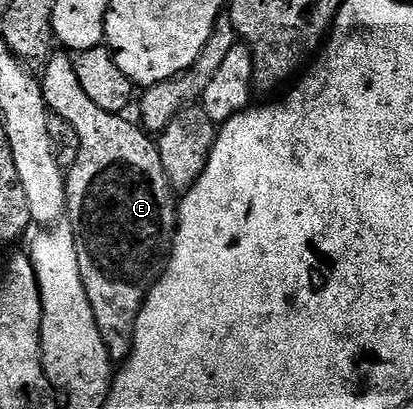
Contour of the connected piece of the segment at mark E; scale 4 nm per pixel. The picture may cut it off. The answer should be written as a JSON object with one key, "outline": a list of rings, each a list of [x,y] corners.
{"outline":[[[59,51],[46,58],[43,67],[41,84],[48,110],[61,115],[61,119],[69,119],[69,123],[73,123],[73,128],[77,131],[77,139],[81,139],[77,163],[73,163],[73,167],[65,173],[65,217],[71,222],[71,229],[75,232],[77,263],[81,267],[85,295],[89,295],[89,303],[93,307],[95,322],[101,331],[107,354],[112,362],[122,363],[131,355],[131,343],[135,340],[135,324],[143,300],[156,281],[162,277],[171,257],[171,243],[175,239],[177,220],[177,197],[165,175],[165,167],[161,167],[159,147],[152,134],[140,128],[134,120],[126,121],[126,116],[101,111],[97,103],[90,101],[81,83],[77,83],[74,60],[66,52]]]}

